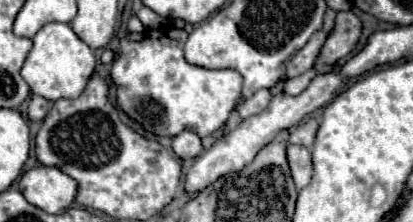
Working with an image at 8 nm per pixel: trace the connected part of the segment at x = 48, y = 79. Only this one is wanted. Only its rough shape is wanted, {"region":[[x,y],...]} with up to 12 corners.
{"region":[[68,23],[34,35],[22,65],[30,91],[80,97],[96,65]]}

